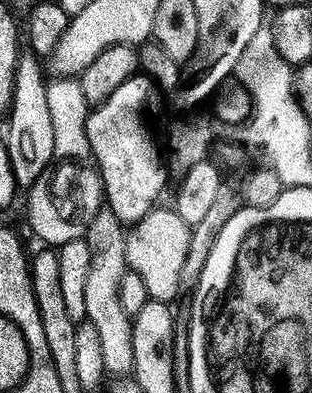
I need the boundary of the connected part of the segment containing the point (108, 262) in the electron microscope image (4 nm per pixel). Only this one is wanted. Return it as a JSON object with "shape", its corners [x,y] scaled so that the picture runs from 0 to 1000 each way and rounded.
{"shape":[[[330,522],[301,560],[279,573],[269,601],[282,644],[295,644],[295,667],[282,672],[282,718],[269,733],[276,812],[308,837],[308,858],[321,858],[333,939],[365,959],[413,957],[429,939],[423,812],[397,796],[397,776],[385,776],[385,715],[410,687],[404,593],[407,580],[378,560],[372,542],[359,542],[349,522]]]}

